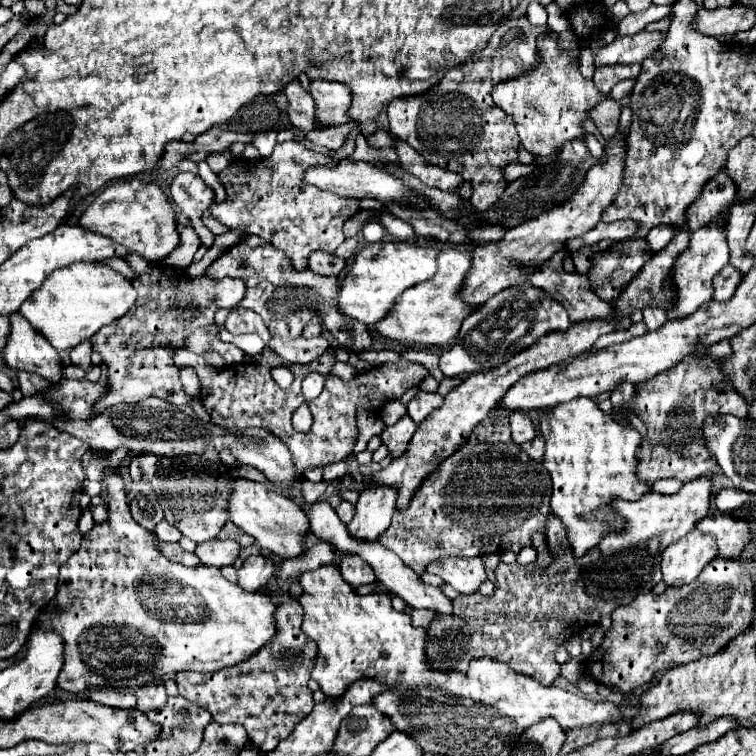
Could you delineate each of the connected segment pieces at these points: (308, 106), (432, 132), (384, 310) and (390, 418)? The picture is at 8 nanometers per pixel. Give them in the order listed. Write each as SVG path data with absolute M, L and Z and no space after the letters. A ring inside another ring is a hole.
M290 83L286 89L284 89L286 97L290 99L290 105L288 105L288 117L290 117L290 123L300 129L304 135L308 135L310 131L316 131L316 129L322 129L322 125L316 121L316 105L312 101L312 97L300 89L300 85L294 87L294 83Z
M526 29L522 31L524 35L506 47L498 41L498 51L480 51L468 57L462 65L450 69L448 75L432 87L432 91L392 99L388 105L390 131L416 149L428 163L454 171L464 183L470 183L470 203L480 213L488 211L500 193L504 193L508 187L504 167L518 159L520 137L516 125L512 117L492 103L490 91L496 83L508 79L508 75L520 75L520 71L534 67L540 61L536 51L538 37ZM476 61L484 61L480 69L474 67Z
M378 241L366 243L356 259L346 267L342 287L338 295L338 307L342 313L358 319L366 325L376 325L388 317L396 299L420 281L432 279L436 273L436 259L440 251L436 247L420 247L408 241Z
M396 399L396 401L388 403L388 407L384 407L382 421L384 421L386 425L394 425L398 419L402 419L402 415L404 415L404 413L408 413L406 405L404 405L400 399Z

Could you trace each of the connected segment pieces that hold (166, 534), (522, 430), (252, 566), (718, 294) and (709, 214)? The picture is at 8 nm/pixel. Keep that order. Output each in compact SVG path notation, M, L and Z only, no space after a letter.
M168 521L158 523L156 529L154 529L154 533L156 533L162 541L178 541L178 539L182 537L182 533L180 533L176 527L172 527Z
M514 413L510 417L510 429L512 429L514 443L518 443L518 445L522 445L526 441L532 441L536 437L534 423L528 417L524 417L522 413Z
M252 555L238 569L238 585L250 593L262 591L268 585L272 573L274 573L274 563L270 559Z
M726 265L720 275L714 279L714 301L724 301L732 297L732 291L736 291L736 283L740 283L740 271L736 271L732 265Z
M720 169L700 191L700 197L686 209L684 217L690 231L696 231L700 227L706 227L712 223L712 219L718 219L720 211L726 211L734 199L734 185L728 175L728 171Z

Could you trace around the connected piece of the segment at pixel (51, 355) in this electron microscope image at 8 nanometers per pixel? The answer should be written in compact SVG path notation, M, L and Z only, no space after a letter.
M18 311L10 315L10 333L4 347L4 363L16 371L38 373L50 383L58 383L62 379L58 351L50 347L48 339L44 339L44 335L38 333Z

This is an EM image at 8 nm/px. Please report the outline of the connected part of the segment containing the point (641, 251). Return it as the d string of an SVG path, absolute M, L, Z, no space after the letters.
M624 239L614 243L610 249L594 257L594 265L588 273L590 281L596 283L596 293L604 301L616 299L624 283L632 279L636 271L650 259L646 239Z

